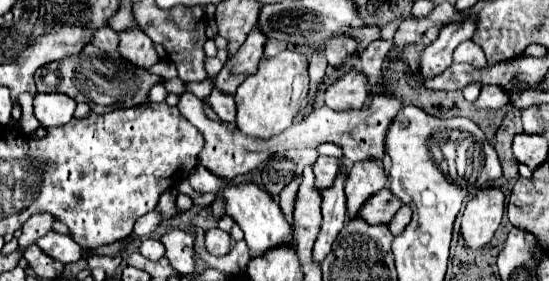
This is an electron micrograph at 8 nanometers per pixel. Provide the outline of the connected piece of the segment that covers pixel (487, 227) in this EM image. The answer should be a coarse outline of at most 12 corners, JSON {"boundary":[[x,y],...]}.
{"boundary":[[479,190],[463,212],[461,236],[471,250],[491,242],[505,196]]}

